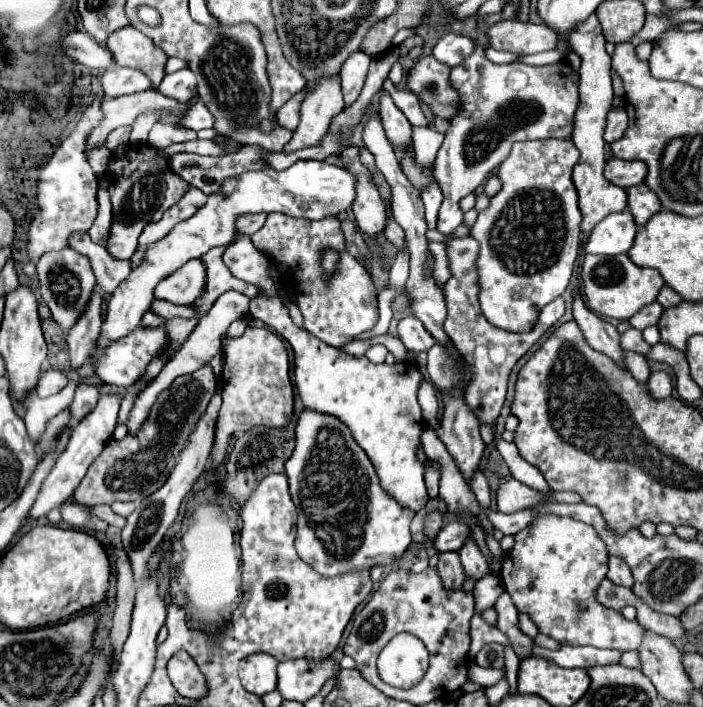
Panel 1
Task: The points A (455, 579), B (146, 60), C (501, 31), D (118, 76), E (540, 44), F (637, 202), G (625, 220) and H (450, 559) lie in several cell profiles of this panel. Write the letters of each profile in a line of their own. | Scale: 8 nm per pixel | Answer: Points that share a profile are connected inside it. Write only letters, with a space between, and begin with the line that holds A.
A H
B
C E
D
F
G

